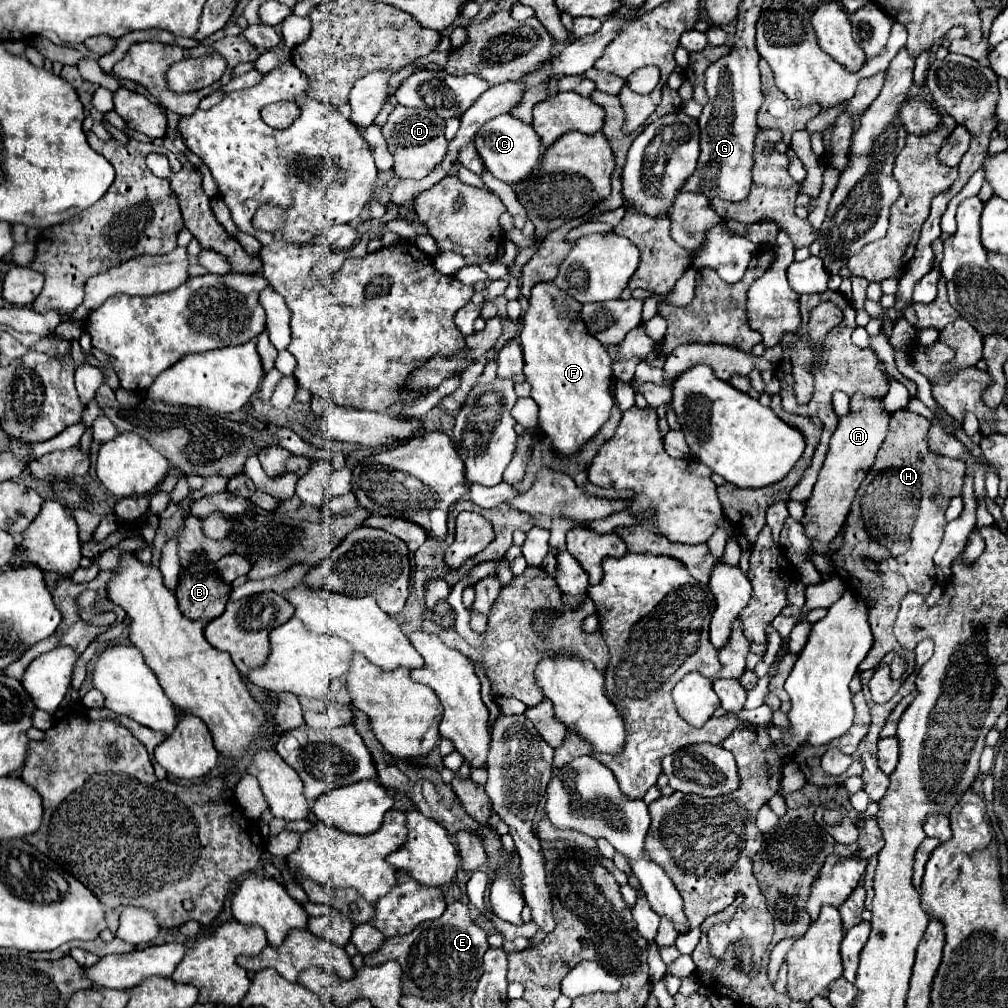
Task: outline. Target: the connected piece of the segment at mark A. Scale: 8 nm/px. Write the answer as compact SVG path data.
M861 393L851 399L851 413L839 419L839 425L829 441L829 451L825 455L823 467L819 471L817 483L811 497L805 501L805 515L801 525L807 539L817 539L821 543L831 543L841 531L847 513L851 509L853 497L865 479L869 467L873 467L875 455L889 429L889 413L883 407L883 399L867 399Z

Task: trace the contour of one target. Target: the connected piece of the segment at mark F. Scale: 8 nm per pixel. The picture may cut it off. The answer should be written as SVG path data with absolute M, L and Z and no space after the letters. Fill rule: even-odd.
M553 281L537 283L531 289L529 307L521 323L525 379L533 387L531 397L539 405L539 429L551 439L559 455L571 457L609 419L613 407L609 393L613 361L607 349L589 335L581 319L581 303Z

